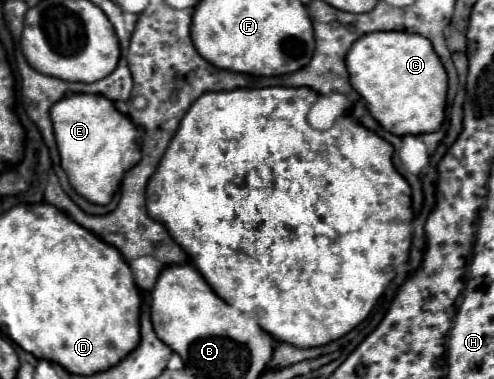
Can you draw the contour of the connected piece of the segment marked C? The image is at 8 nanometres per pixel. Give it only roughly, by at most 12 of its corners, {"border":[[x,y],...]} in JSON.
{"border":[[371,32],[351,86],[391,134],[441,128],[447,74],[431,42]]}

